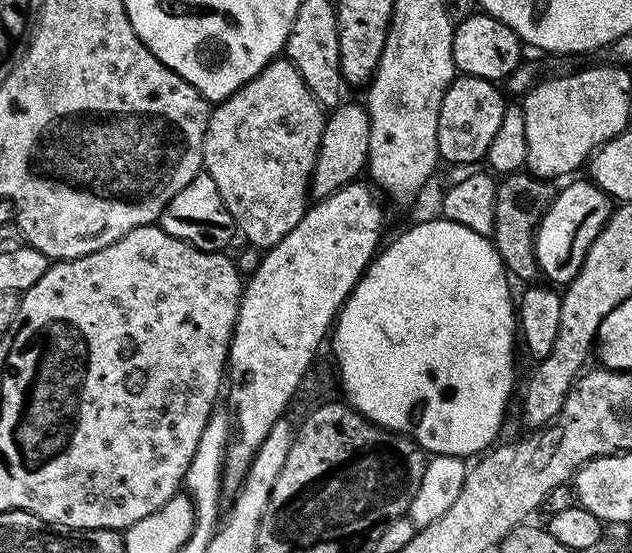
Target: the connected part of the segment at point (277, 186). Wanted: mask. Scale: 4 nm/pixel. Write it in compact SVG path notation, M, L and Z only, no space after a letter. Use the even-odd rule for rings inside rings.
M274 59L257 77L227 99L211 107L211 116L205 129L202 170L217 185L225 209L233 217L238 234L248 239L255 249L277 245L301 221L309 206L311 174L321 145L325 108L309 93L309 85L301 81L301 73L286 59Z

